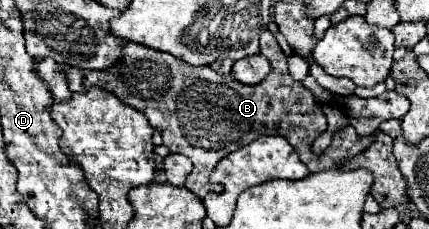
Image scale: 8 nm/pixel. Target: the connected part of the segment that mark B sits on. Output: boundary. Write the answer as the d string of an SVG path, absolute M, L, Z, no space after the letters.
M266 30L260 38L260 53L268 59L272 70L268 78L256 86L240 84L232 76L220 76L210 66L188 66L188 62L180 62L180 58L172 58L172 54L164 54L162 50L152 50L136 42L124 42L120 62L108 70L98 72L68 68L64 74L72 92L88 92L88 88L98 86L114 92L120 102L140 110L148 122L160 130L162 142L170 152L184 154L192 160L194 170L188 174L184 186L198 198L204 198L206 192L210 192L208 176L214 166L224 156L262 134L280 134L288 138L310 172L336 168L346 158L360 154L370 146L374 140L372 136L360 136L352 126L346 126L336 132L336 138L332 138L326 152L316 156L312 152L312 142L326 130L322 104L302 82L290 76L288 58L282 54L282 48L270 30Z

